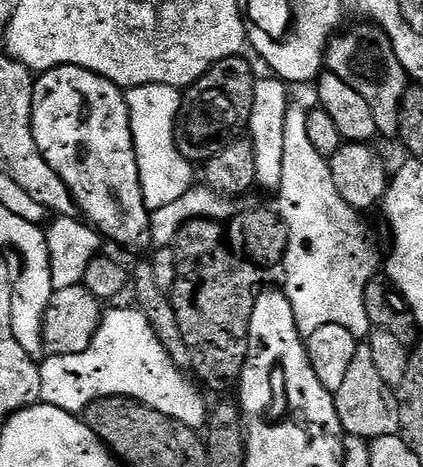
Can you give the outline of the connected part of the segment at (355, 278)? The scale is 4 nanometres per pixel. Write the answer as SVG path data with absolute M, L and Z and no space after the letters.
M296 104L289 105L286 112L282 176L278 189L278 213L288 229L288 247L282 263L282 289L290 300L290 308L294 308L294 320L300 334L313 334L318 332L318 328L326 328L326 324L342 324L342 328L350 331L357 340L364 340L373 329L372 321L366 316L364 293L369 282L377 277L376 246L372 243L372 234L368 231L367 224L364 223L365 215L346 204L342 196L338 196L329 159L322 157L310 141L310 131L306 129L307 115L308 110Z

